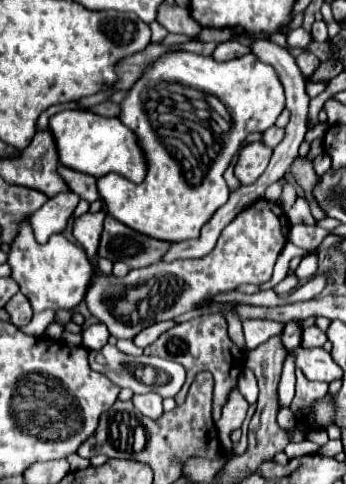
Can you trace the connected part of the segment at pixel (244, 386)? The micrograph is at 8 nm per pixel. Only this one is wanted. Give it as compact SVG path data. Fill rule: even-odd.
M243 369L241 375L239 375L239 391L241 395L249 401L249 403L255 403L257 401L257 379L253 375L251 369Z

